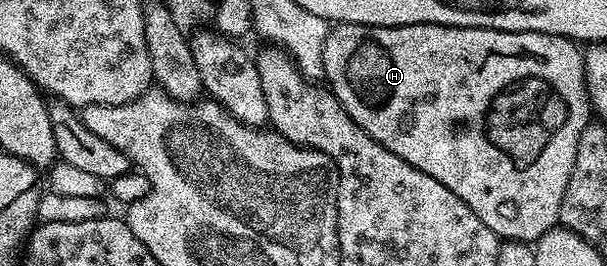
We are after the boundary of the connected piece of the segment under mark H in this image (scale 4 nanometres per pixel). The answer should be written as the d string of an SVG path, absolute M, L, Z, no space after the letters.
M339 22L330 29L327 36L323 49L323 68L325 69L323 78L328 89L332 90L333 95L339 100L339 104L343 104L343 108L351 116L351 120L355 120L355 124L359 124L359 128L363 128L363 132L367 132L376 142L383 144L383 148L395 152L395 156L399 156L399 160L407 160L407 164L419 168L419 172L427 172L427 176L435 176L435 180L439 180L439 184L451 188L451 192L455 192L455 196L459 196L459 200L463 200L463 204L467 204L467 208L471 208L471 212L475 212L475 216L479 216L479 220L483 220L483 224L487 224L487 228L491 228L491 232L495 232L498 238L511 242L533 244L536 243L537 239L542 238L547 231L558 225L559 204L563 204L563 192L567 192L567 180L571 180L571 168L575 164L575 152L579 144L579 136L585 125L591 120L589 90L585 87L585 56L582 47L573 39L554 34L544 34L543 32L507 32L506 30L488 30L474 26L436 26L434 22L407 24L406 26L364 26L363 24Z

